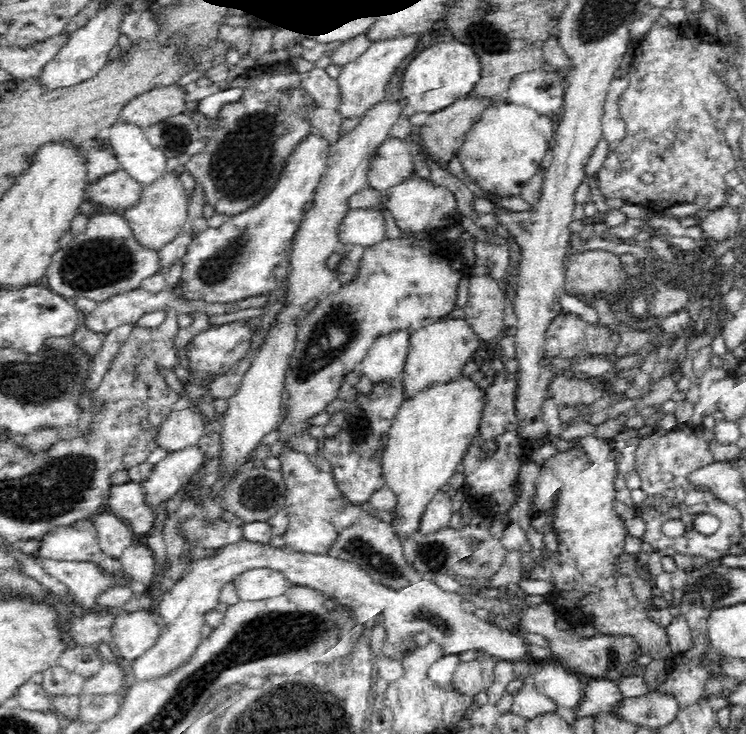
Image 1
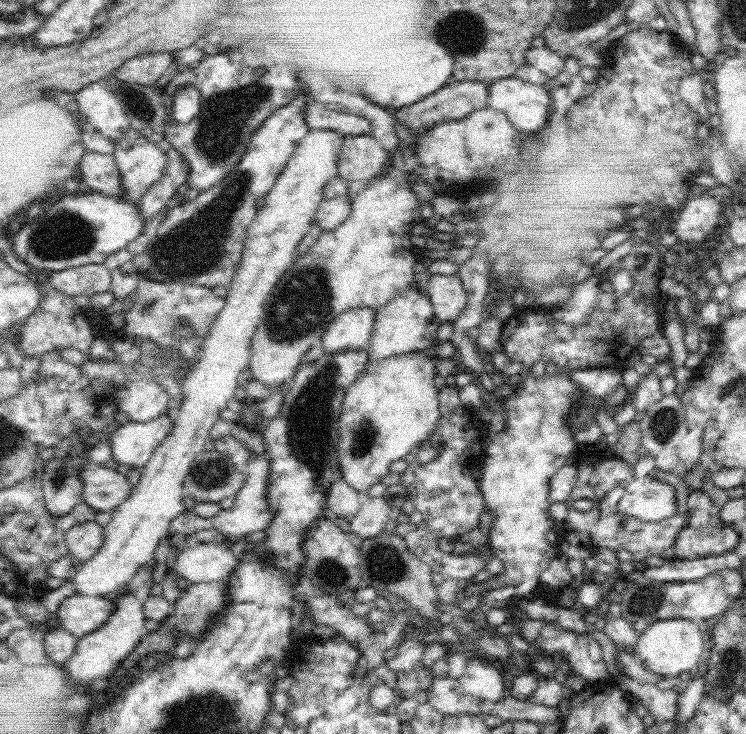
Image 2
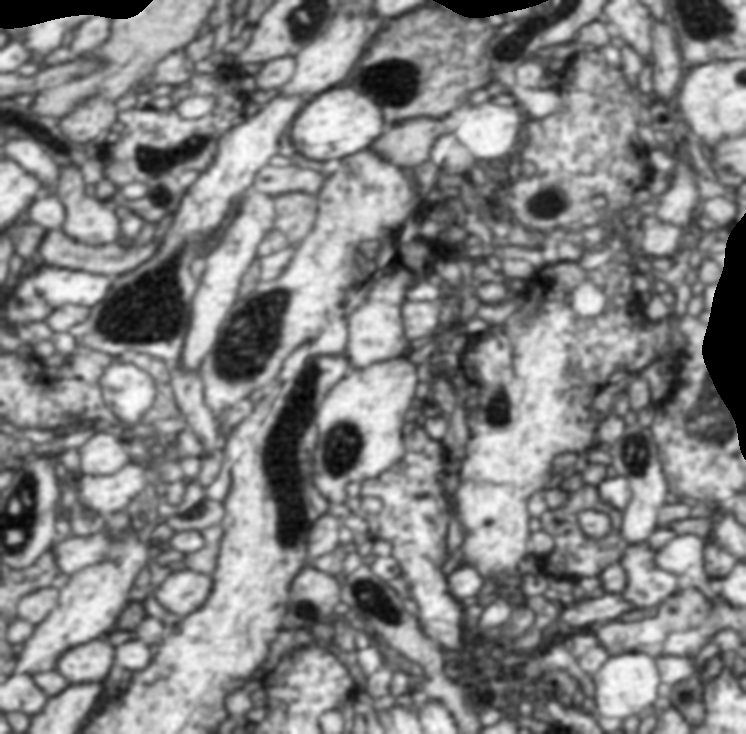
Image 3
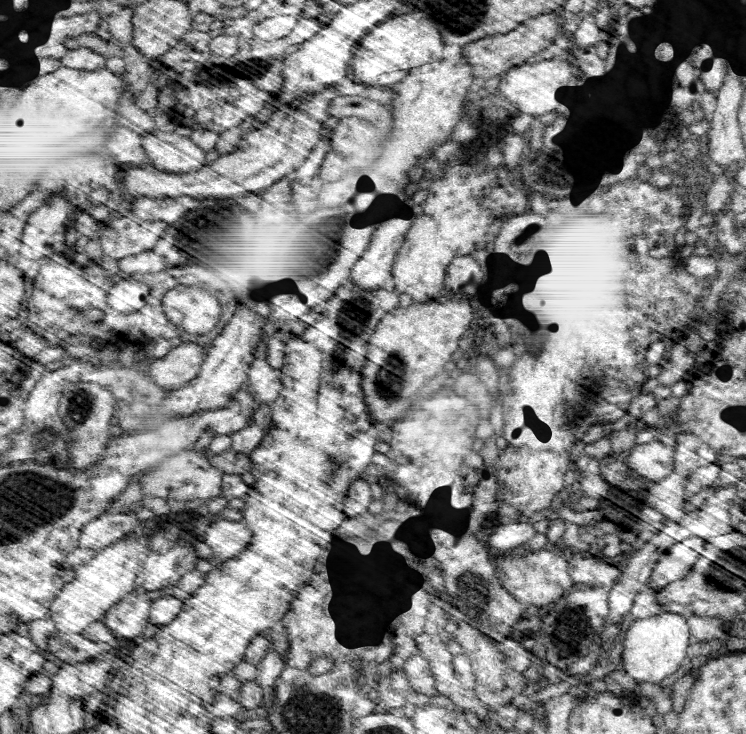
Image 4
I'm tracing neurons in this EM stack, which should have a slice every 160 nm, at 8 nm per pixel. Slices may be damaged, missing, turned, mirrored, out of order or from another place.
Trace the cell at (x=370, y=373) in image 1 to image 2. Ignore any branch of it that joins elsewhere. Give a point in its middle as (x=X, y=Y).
(x=351, y=331)

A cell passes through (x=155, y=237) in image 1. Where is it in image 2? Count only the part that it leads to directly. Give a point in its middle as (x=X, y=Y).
(x=142, y=164)

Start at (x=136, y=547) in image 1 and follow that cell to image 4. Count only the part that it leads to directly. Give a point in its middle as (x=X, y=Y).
(x=104, y=531)

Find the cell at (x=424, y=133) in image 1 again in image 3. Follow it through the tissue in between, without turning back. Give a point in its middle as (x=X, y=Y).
(x=408, y=143)

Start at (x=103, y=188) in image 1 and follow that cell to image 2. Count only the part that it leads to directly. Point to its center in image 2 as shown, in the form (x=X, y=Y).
(x=97, y=172)

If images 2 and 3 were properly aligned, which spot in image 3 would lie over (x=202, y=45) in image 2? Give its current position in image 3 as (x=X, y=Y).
(x=137, y=106)

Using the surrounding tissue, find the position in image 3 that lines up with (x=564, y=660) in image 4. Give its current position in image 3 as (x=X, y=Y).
(x=531, y=704)

